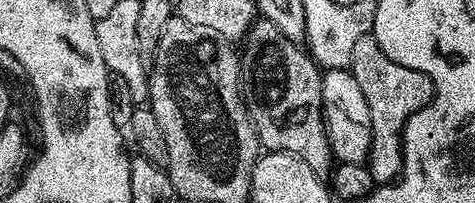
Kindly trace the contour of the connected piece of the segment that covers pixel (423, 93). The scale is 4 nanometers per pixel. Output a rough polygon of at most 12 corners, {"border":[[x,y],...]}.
{"border":[[374,35],[358,39],[349,72],[368,114],[375,185],[402,172],[402,131],[434,81],[400,66]]}

